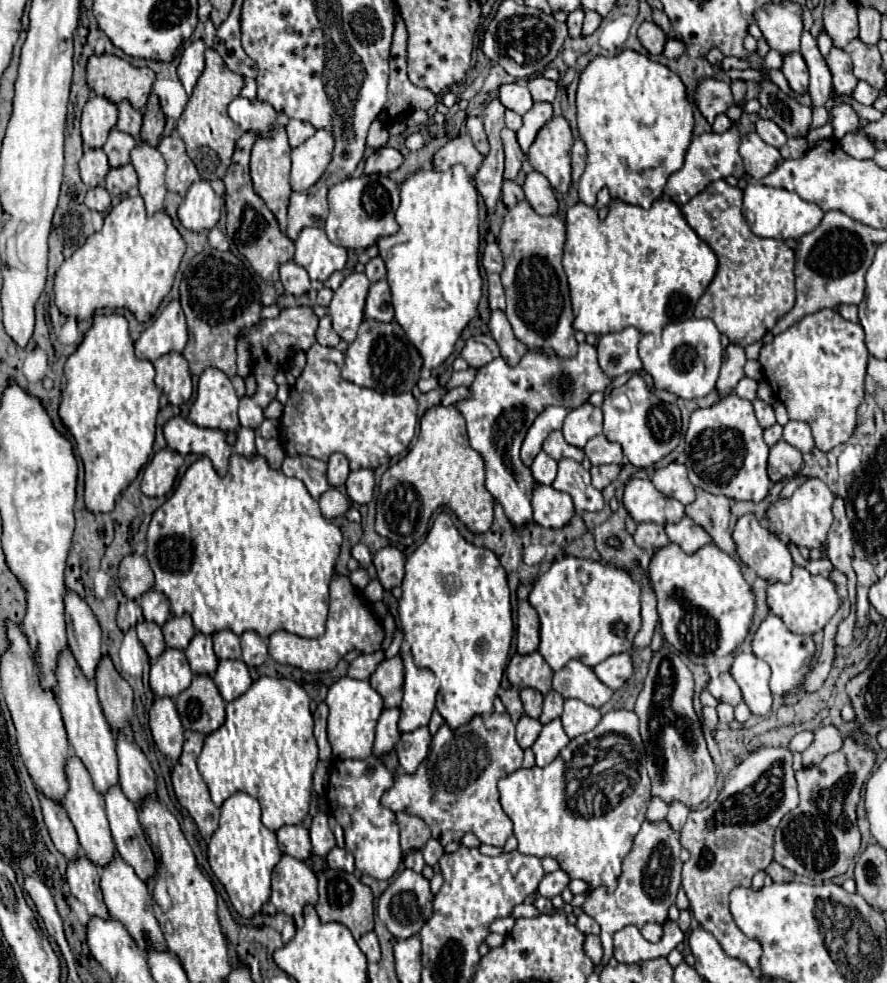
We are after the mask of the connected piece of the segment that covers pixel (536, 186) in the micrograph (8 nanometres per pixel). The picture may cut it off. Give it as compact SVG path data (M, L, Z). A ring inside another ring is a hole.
M533 171L527 175L527 181L523 185L523 191L525 191L525 197L529 201L529 205L543 217L547 215L555 215L557 213L557 197L549 185L549 181Z

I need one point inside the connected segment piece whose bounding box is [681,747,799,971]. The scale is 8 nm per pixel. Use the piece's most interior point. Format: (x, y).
(732, 839)

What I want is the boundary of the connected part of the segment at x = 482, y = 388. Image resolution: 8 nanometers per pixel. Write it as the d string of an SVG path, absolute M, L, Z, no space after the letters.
M581 343L579 353L573 359L557 359L553 351L527 351L517 367L509 367L505 359L497 357L477 371L477 377L471 385L471 399L457 403L457 409L467 421L471 447L485 459L485 485L489 493L501 503L513 527L519 529L533 523L531 495L537 487L537 481L533 479L531 469L523 465L519 449L533 419L541 413L541 407L547 407L549 403L577 403L581 395L605 391L611 381L613 379L601 371L597 363L597 351L589 343Z

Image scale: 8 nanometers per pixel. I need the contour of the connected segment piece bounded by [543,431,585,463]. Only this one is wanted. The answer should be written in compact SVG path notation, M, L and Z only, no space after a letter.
M553 431L553 433L545 439L545 443L543 443L543 451L545 451L547 455L551 455L553 459L557 459L557 461L561 461L563 457L569 457L569 459L575 459L577 463L581 463L581 461L585 459L583 449L565 443L561 431Z

